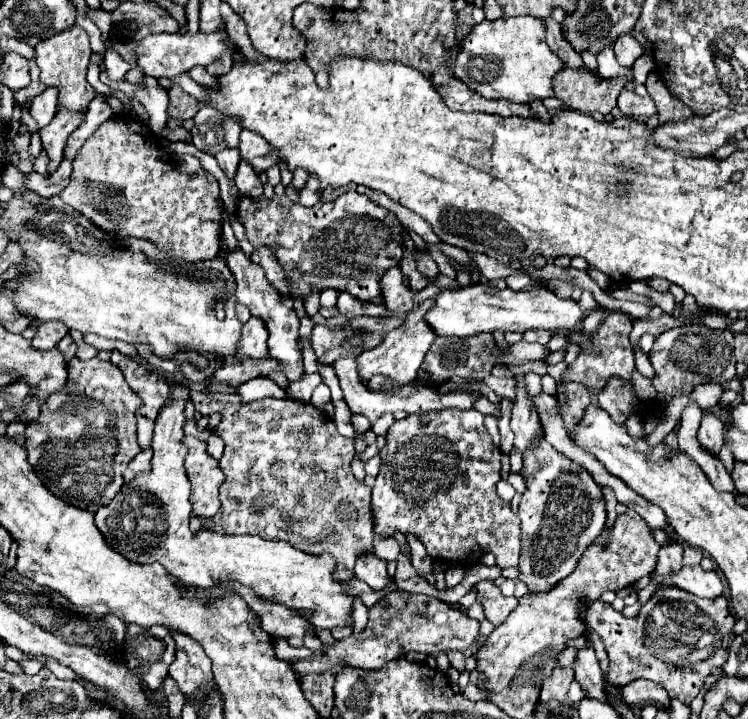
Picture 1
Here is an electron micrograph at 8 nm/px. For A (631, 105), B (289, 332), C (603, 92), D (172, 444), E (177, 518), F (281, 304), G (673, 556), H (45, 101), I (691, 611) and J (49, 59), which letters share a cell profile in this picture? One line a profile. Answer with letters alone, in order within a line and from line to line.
A
B F
C
D E
G
H
I
J

